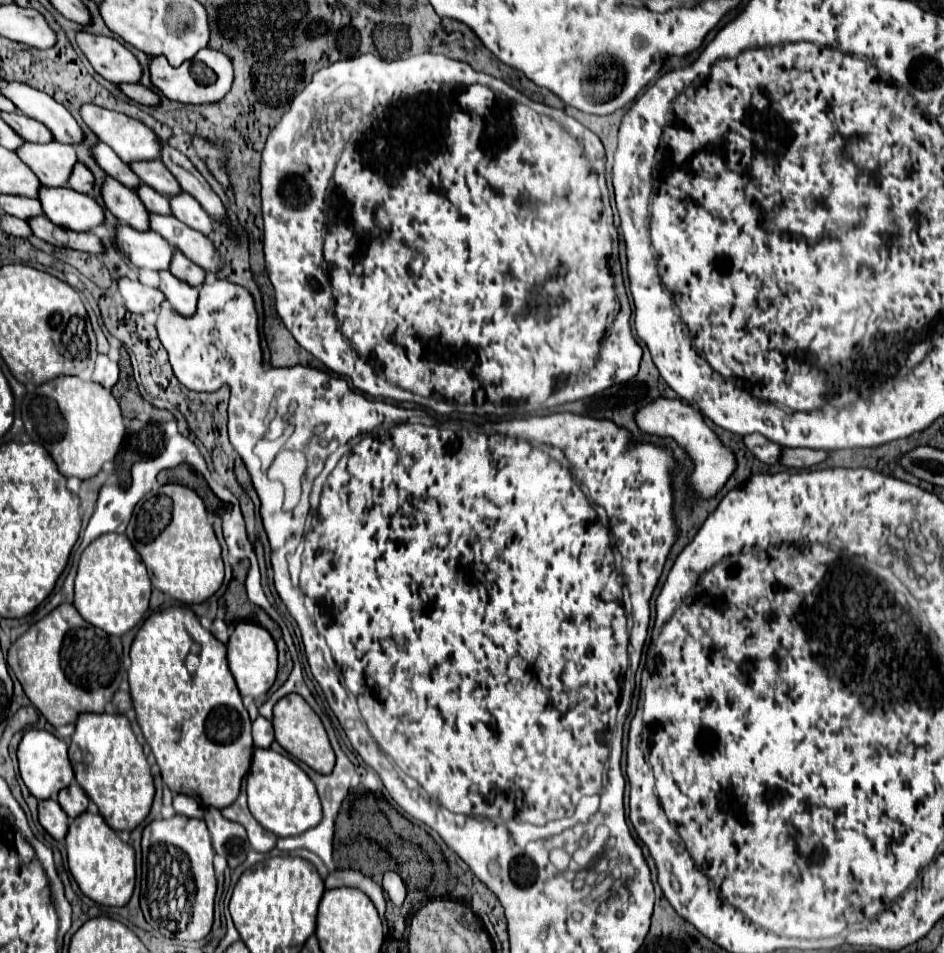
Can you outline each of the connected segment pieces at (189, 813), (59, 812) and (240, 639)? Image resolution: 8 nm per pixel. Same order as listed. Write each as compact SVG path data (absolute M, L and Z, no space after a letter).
M175 795L173 797L173 807L177 813L185 815L185 817L197 817L203 819L204 808L195 799L191 799L189 795Z
M55 799L39 801L39 823L57 841L67 835L67 815Z
M239 623L227 643L227 661L231 675L239 687L239 693L261 697L269 691L277 675L277 647L267 629L253 623Z

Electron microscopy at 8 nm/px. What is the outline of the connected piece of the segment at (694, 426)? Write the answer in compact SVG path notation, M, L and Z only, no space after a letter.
M657 399L645 407L645 415L637 415L635 419L641 431L659 437L673 437L689 453L689 457L695 463L689 483L701 497L713 497L733 473L735 469L733 453L723 447L717 435L705 425L701 411L697 411L693 405L683 403L681 399Z

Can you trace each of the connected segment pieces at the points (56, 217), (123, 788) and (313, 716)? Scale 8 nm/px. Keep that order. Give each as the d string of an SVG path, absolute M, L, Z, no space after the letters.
M39 187L39 201L49 221L71 231L89 231L103 223L103 209L85 193L69 187Z
M81 713L69 743L77 783L115 831L133 831L149 813L155 795L147 757L123 713Z
M287 695L283 699L279 699L273 707L273 727L275 727L275 739L277 743L291 753L293 757L297 757L299 761L303 761L305 765L309 765L313 771L317 773L331 773L335 767L335 753L329 745L327 733L323 729L321 719L317 717L317 713L307 705L307 701L301 699L301 695Z

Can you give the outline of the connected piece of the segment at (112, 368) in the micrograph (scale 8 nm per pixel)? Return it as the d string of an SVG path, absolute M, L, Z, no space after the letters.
M99 355L95 361L95 371L93 371L93 381L111 389L119 380L119 367L115 361L111 361L107 355Z

